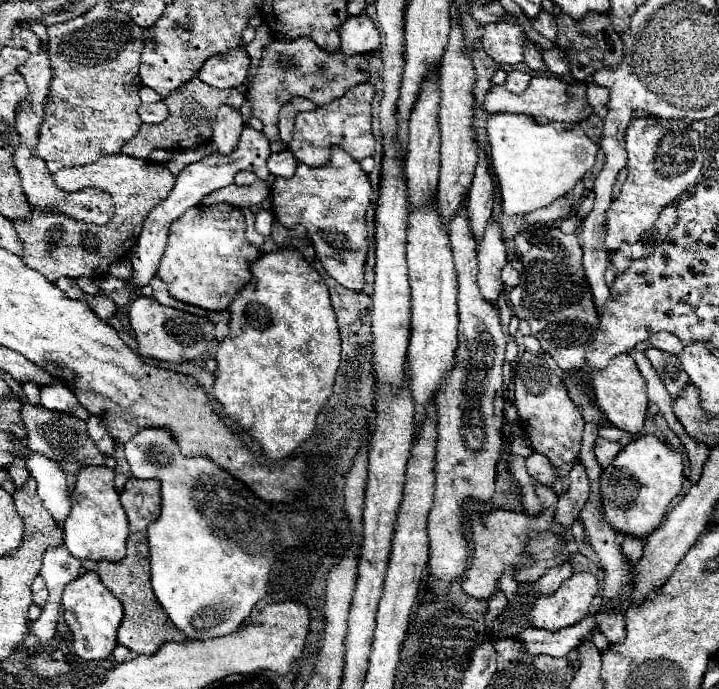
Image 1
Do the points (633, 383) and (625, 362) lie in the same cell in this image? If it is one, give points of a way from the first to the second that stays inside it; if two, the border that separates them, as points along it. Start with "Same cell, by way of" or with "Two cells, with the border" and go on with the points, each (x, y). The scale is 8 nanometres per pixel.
Same cell, by way of (628, 373)

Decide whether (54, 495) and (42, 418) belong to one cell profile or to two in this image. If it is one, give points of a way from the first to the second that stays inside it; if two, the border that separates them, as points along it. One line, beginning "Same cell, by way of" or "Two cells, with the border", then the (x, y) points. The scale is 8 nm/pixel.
Two cells, with the border (24, 439), (33, 452), (44, 455), (44, 457), (51, 459), (63, 468), (67, 479), (67, 490), (71, 492)

